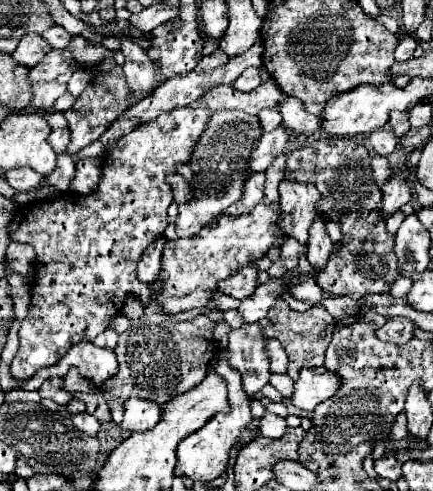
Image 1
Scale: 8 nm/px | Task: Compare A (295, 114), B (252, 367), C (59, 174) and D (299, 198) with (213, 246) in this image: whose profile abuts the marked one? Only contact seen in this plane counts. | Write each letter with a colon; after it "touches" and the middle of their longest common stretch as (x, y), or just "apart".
A: apart
B: apart
C: apart
D: touches (280, 223)

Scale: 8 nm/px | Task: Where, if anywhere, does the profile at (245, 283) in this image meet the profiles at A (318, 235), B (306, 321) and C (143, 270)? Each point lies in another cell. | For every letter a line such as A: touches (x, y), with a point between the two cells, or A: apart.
A: apart
B: apart
C: apart

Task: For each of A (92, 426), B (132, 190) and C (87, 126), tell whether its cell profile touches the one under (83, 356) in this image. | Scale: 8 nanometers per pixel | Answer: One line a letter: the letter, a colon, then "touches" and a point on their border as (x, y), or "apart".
A: apart
B: touches (47, 366)
C: apart

